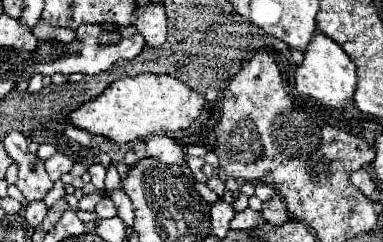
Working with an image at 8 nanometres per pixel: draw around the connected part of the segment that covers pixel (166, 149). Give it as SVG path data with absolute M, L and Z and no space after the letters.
M153 136L147 140L147 154L163 164L187 164L183 146L169 136Z

